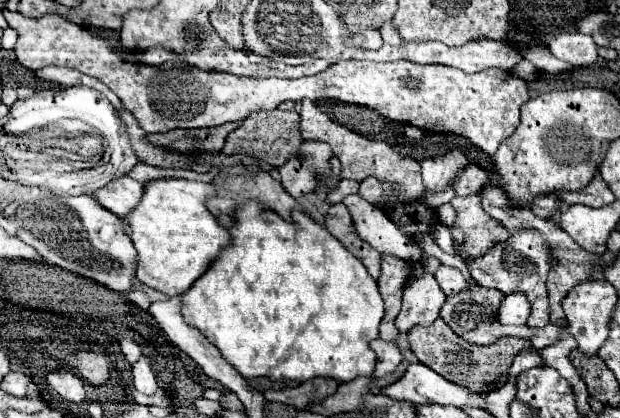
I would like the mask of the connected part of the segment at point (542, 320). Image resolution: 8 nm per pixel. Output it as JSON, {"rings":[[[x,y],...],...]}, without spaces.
{"rings":[[[519,231],[511,233],[509,239],[501,245],[495,245],[489,255],[483,255],[475,259],[469,265],[469,273],[477,285],[483,287],[495,287],[503,291],[505,295],[509,293],[525,293],[529,303],[531,303],[531,315],[527,319],[529,327],[545,327],[549,323],[549,301],[547,301],[547,289],[545,289],[545,279],[551,269],[551,251],[543,243],[543,235],[539,231]]]}

